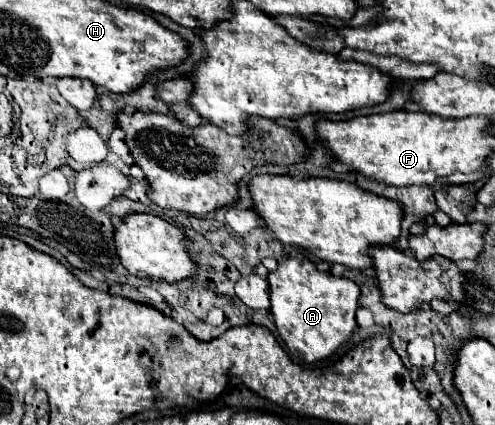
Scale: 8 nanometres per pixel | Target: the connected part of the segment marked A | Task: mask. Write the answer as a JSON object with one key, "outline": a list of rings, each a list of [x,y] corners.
{"outline":[[[304,254],[286,256],[278,268],[268,274],[270,284],[270,312],[280,338],[286,342],[290,354],[306,364],[328,358],[354,332],[356,308],[360,288],[348,278],[336,278],[330,272],[320,272]]]}

